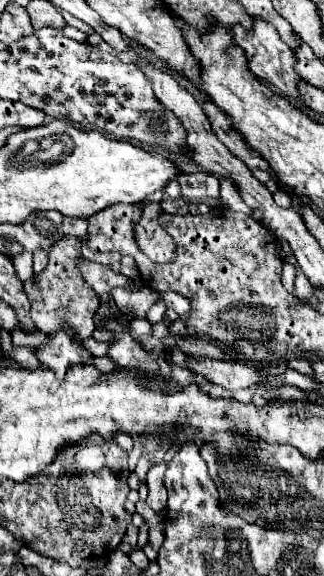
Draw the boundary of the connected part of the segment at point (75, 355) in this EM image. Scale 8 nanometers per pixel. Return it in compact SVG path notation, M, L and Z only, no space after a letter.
M64 330L50 332L48 342L34 348L34 354L46 368L54 370L56 374L64 374L68 366L88 364L92 360L92 354L74 342Z

